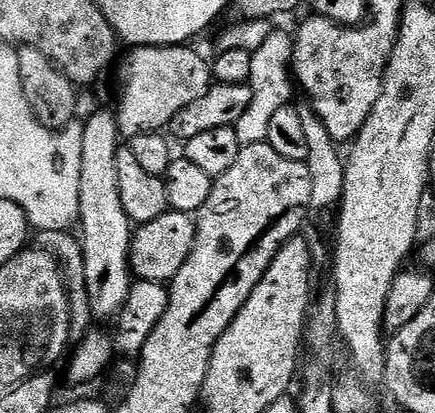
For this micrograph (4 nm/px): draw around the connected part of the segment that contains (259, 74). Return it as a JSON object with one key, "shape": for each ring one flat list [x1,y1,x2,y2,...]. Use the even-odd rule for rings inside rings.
{"shape":[[274,28,262,46,252,53,250,76,248,77,248,85,252,92,251,102,233,126,240,146,267,141,271,117,280,108,291,103,292,86,294,90,294,80,291,73,294,42,295,37,290,30]]}

